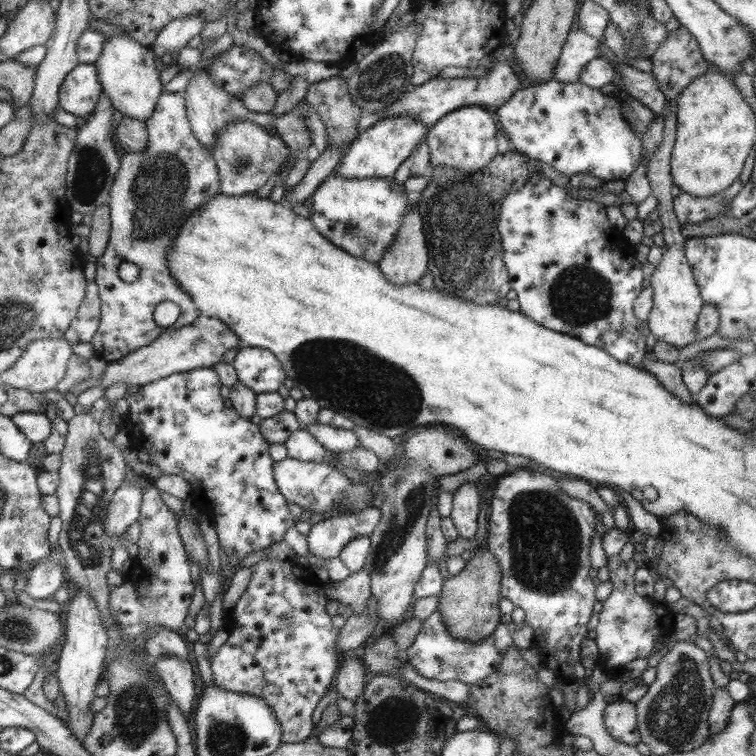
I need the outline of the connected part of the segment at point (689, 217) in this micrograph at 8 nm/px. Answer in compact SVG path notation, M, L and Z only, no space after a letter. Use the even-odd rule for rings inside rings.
M735 180L732 182L731 185L728 186L727 189L723 190L721 193L715 193L712 194L711 197L694 197L693 195L687 194L686 192L680 192L673 200L672 202L672 209L674 210L674 213L676 215L676 219L678 222L683 225L683 224L699 224L700 222L707 221L708 219L713 219L713 216L718 216L719 212L724 212L726 209L731 209L731 208L726 208L725 204L732 200L733 197L737 196L737 194L740 192L740 190L743 188L743 185L741 184L741 181Z

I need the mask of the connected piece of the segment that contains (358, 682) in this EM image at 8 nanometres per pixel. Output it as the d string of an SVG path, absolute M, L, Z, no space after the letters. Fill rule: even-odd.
M349 652L344 656L345 661L341 663L341 668L337 670L334 688L338 697L351 700L359 698L364 692L364 686L367 684L364 665L359 652Z

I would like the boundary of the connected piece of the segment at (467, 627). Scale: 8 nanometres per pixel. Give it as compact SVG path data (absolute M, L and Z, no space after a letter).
M486 549L483 552L472 553L469 560L464 562L462 571L445 579L438 595L436 611L444 619L449 634L468 641L480 641L489 637L499 622L497 602L502 598L502 576L500 562Z

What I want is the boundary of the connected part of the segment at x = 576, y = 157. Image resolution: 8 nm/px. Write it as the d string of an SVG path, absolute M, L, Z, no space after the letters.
M551 79L515 89L504 104L494 110L494 114L514 152L529 157L533 162L542 162L567 180L579 173L587 173L603 181L625 180L640 163L642 141L624 116L613 116L613 110L609 108L613 108L613 100L601 100L601 96L581 96L581 81L564 83Z

